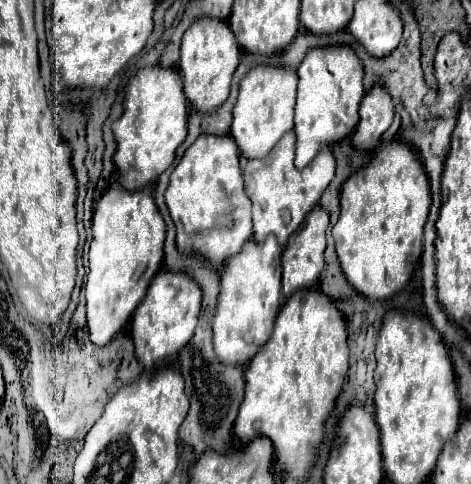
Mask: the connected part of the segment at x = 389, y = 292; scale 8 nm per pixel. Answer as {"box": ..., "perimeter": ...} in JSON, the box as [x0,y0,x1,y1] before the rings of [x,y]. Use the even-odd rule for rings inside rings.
{"box":[332,141,430,301],"perimeter":[[[400,141],[382,143],[374,159],[360,173],[354,173],[344,183],[340,195],[340,207],[342,207],[340,219],[332,229],[332,235],[348,283],[368,299],[384,301],[394,297],[408,285],[410,277],[414,275],[416,263],[420,261],[422,255],[422,233],[430,211],[430,183],[422,163],[404,143]]]}

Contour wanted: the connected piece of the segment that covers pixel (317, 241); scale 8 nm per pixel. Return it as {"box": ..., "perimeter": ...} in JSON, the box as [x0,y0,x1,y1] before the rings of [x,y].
{"box":[282,205,330,297],"perimeter":[[[316,205],[310,215],[304,219],[300,229],[290,237],[288,247],[282,253],[282,293],[284,297],[296,293],[298,289],[310,289],[318,283],[320,271],[324,269],[324,249],[326,249],[326,227],[330,223],[328,211],[324,211],[320,205]]]}

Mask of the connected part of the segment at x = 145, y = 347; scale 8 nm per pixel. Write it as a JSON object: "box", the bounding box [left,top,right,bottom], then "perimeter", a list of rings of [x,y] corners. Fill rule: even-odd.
{"box":[130,269,200,371],"perimeter":[[[162,269],[154,277],[130,325],[130,337],[134,341],[136,357],[146,371],[162,367],[170,357],[178,355],[184,349],[188,339],[192,339],[192,331],[196,329],[200,315],[200,299],[200,287],[186,273],[172,273]]]}

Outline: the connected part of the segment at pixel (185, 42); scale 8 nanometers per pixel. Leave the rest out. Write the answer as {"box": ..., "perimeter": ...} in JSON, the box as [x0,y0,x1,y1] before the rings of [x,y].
{"box":[178,19,240,113],"perimeter":[[[198,19],[186,31],[186,35],[182,37],[178,71],[182,75],[186,99],[190,101],[190,105],[196,111],[212,113],[212,111],[216,111],[216,107],[220,107],[228,99],[230,83],[232,83],[232,75],[238,67],[238,59],[240,59],[240,45],[236,43],[226,21]]]}

